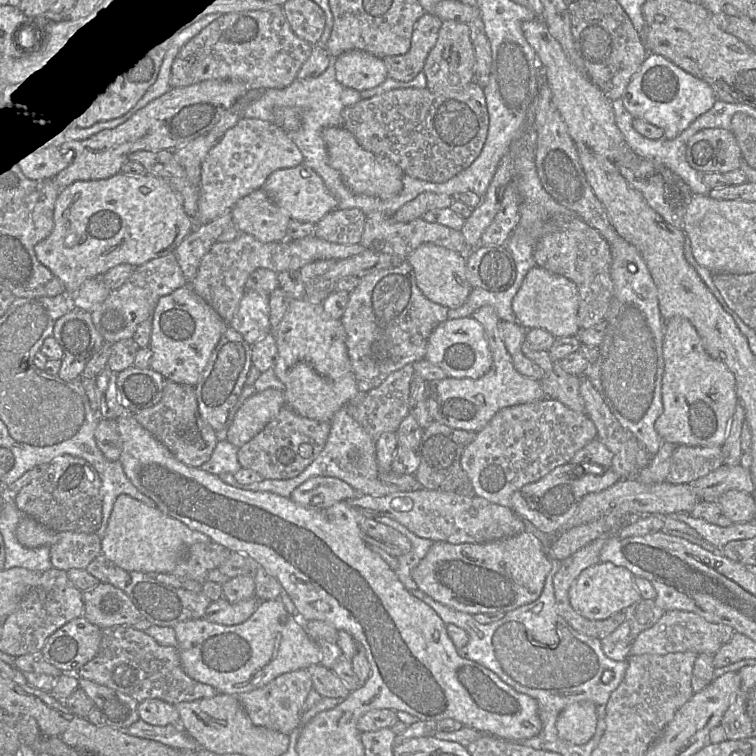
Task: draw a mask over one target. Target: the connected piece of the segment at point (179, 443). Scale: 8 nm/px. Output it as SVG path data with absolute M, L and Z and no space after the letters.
M166 380L161 400L133 415L177 460L191 467L200 468L205 464L218 443L217 432L200 416L193 386Z

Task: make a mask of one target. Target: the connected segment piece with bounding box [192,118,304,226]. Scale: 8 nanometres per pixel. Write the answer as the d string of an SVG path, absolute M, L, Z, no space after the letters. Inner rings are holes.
M241 118L225 132L201 164L198 209L192 218L195 226L230 212L240 199L261 189L273 172L294 168L303 161L301 151L280 126L260 119Z

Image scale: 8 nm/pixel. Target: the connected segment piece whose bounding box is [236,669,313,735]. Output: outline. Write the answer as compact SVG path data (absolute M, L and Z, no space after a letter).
M299 669L281 674L265 686L241 693L236 697L254 725L289 735L300 724L303 705L312 688L309 672L306 669Z

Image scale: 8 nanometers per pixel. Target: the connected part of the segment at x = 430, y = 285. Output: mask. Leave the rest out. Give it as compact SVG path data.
M424 243L407 257L407 261L413 268L417 285L424 296L448 309L461 307L473 289L467 279L466 254L433 243Z

